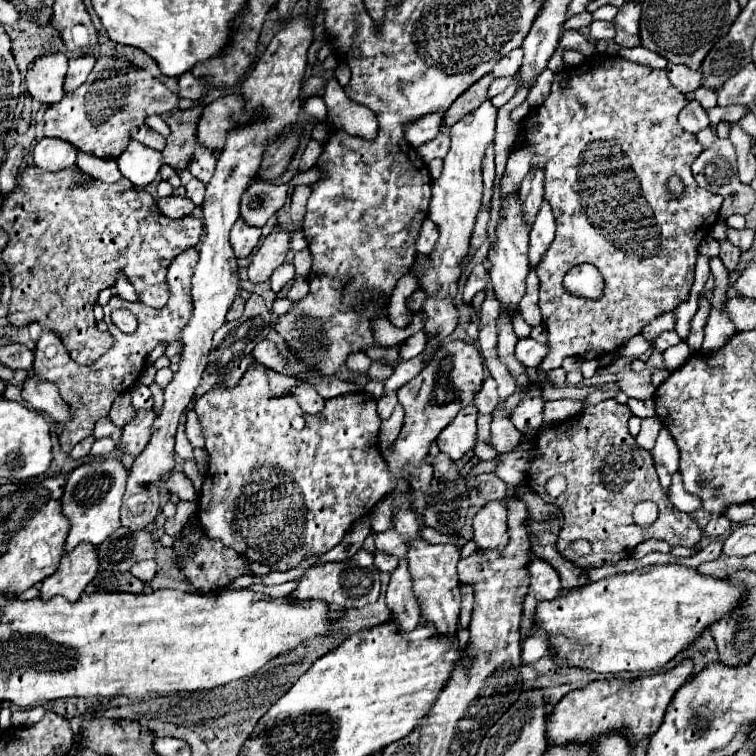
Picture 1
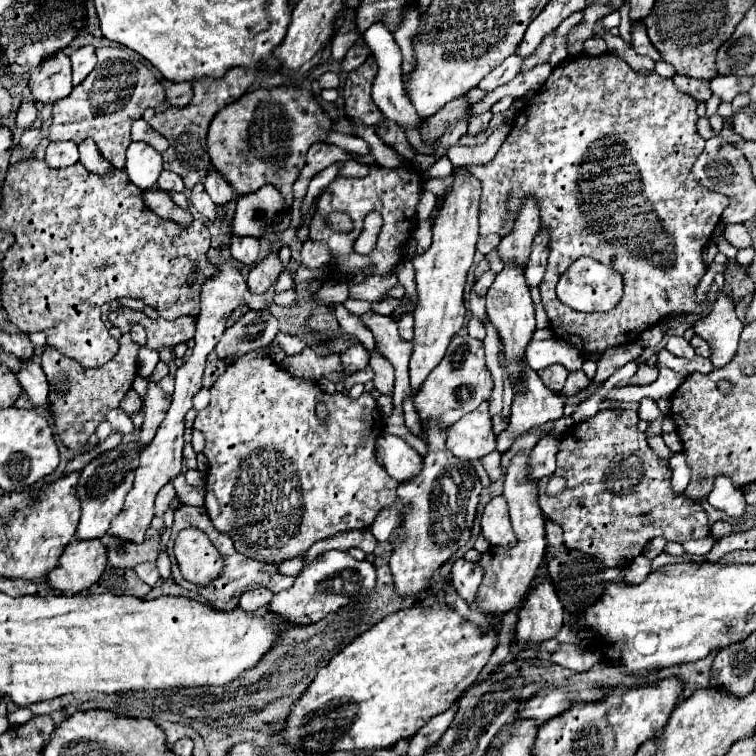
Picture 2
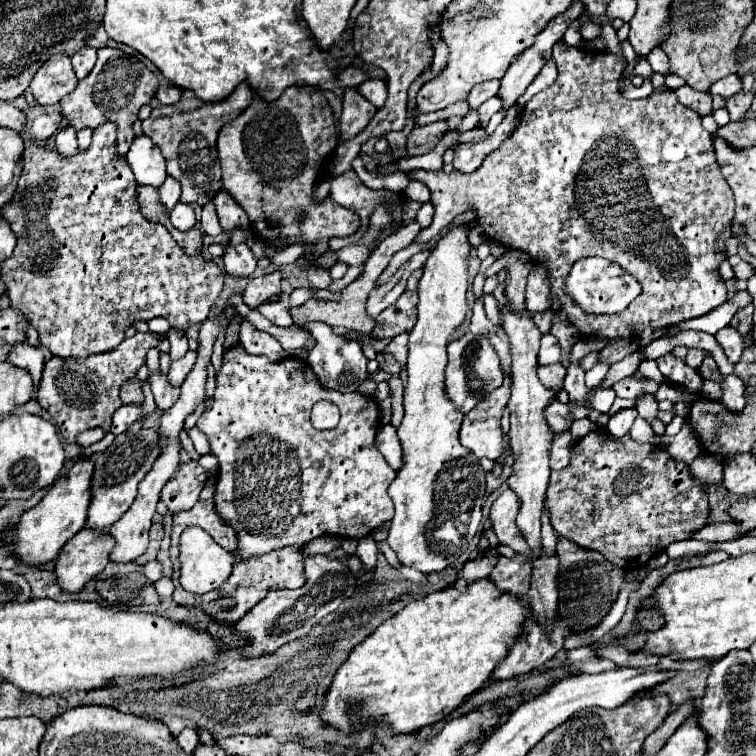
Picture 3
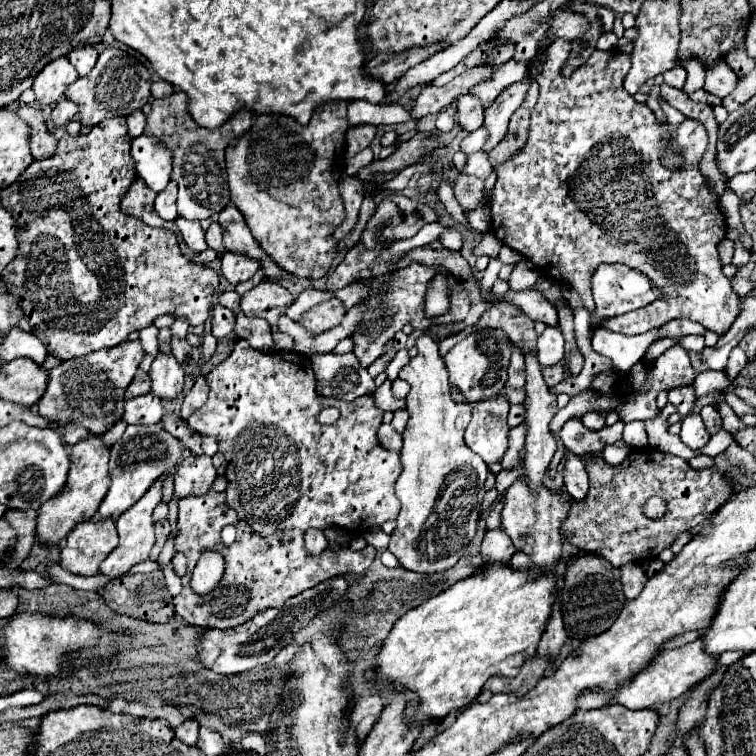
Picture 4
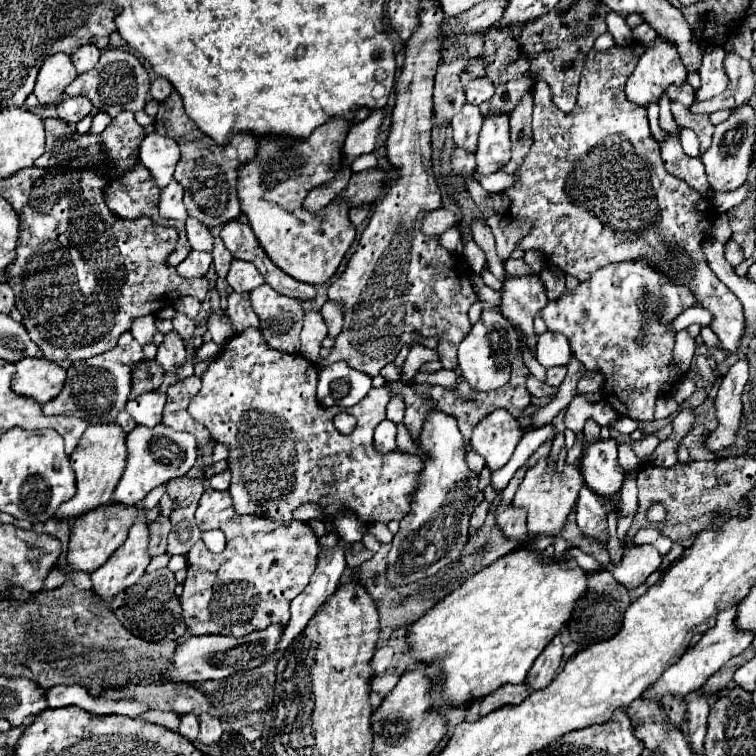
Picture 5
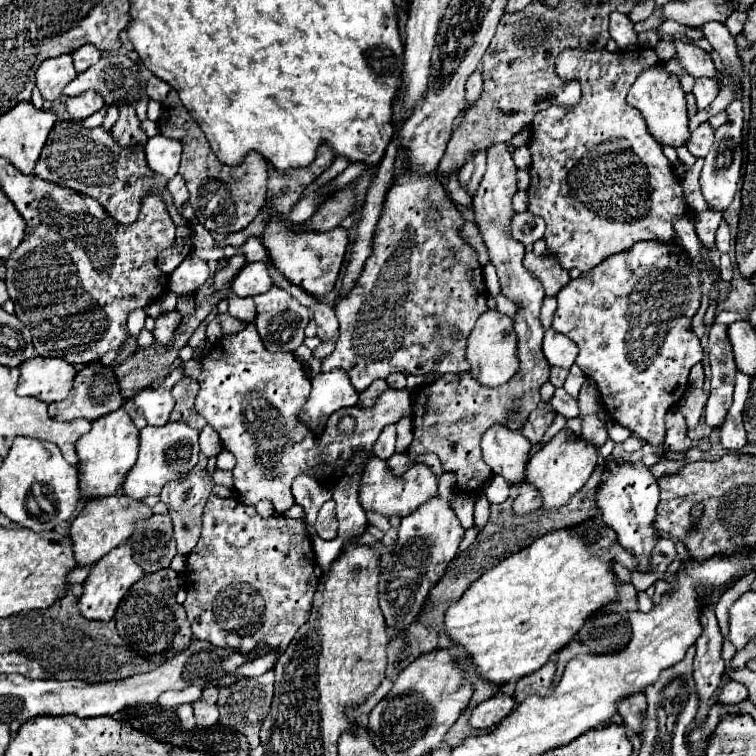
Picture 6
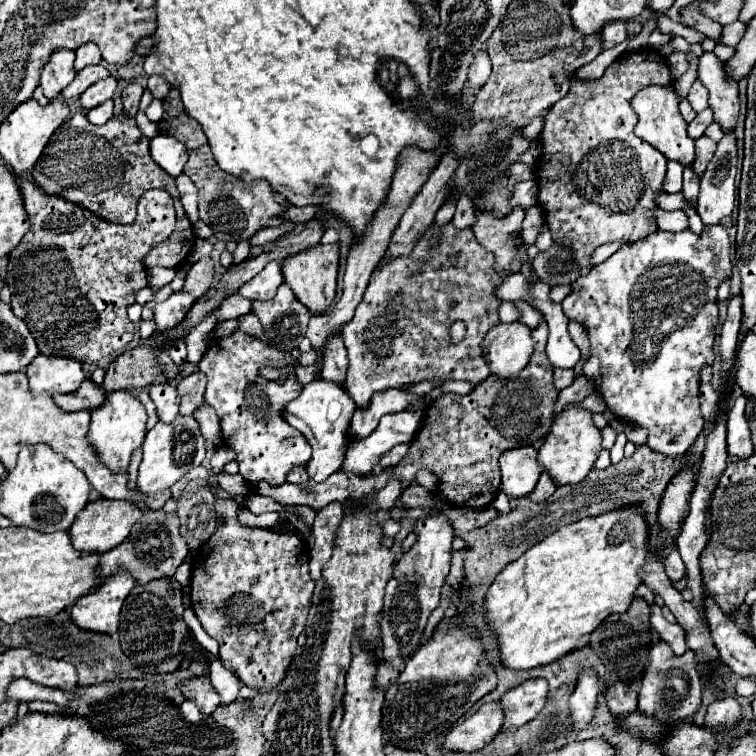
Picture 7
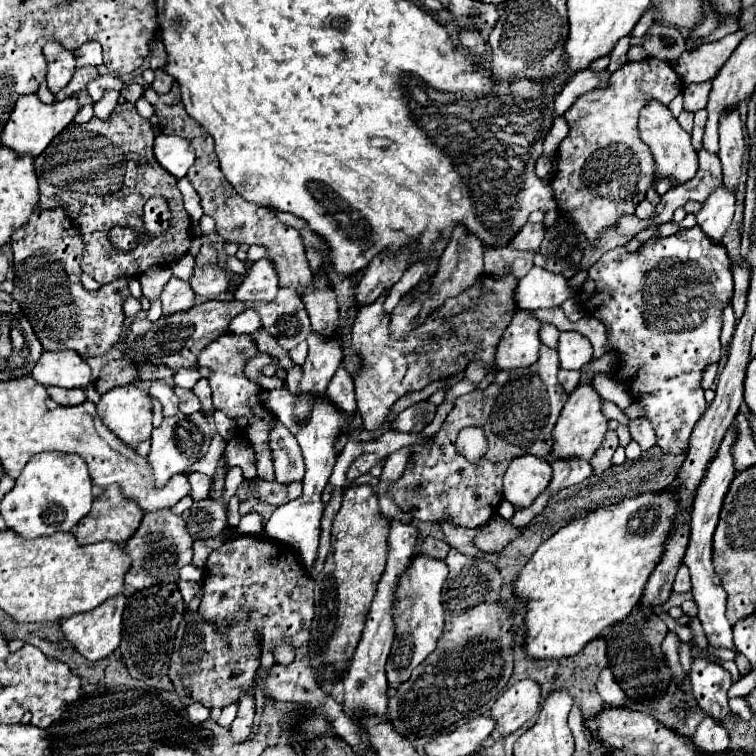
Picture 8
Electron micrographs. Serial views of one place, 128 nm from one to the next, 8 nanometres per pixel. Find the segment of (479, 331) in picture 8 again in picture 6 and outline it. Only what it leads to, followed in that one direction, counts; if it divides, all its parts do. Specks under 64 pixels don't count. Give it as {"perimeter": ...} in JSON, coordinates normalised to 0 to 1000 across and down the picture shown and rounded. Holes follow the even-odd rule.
{"perimeter":[[[529,204],[524,214],[524,235],[519,249],[513,251],[505,291],[500,294],[495,336],[489,339],[489,347],[484,347],[479,368],[474,370],[474,378],[468,378],[468,389],[444,399],[450,450],[444,455],[444,463],[426,476],[426,492],[452,487],[463,497],[463,505],[468,516],[474,516],[474,521],[481,519],[503,497],[516,497],[521,492],[548,497],[569,492],[579,497],[587,497],[593,492],[619,492],[622,479],[616,476],[616,447],[624,439],[630,423],[646,410],[646,389],[632,336],[614,315],[608,315],[614,288],[590,259],[585,243],[574,235],[574,230],[550,233],[537,225],[537,217],[537,204]],[[601,434],[608,434],[611,447],[598,447]]]}

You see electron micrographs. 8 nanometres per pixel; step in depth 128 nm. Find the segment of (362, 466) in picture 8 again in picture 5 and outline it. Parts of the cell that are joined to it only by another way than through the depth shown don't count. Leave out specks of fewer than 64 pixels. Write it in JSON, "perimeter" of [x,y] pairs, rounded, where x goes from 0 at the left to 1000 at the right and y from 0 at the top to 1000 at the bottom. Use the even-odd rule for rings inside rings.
{"perimeter":[[[556,455],[545,458],[534,484],[532,484],[532,497],[534,497],[534,508],[542,508],[548,495],[556,489],[556,484],[561,479],[571,479],[571,476],[579,476],[579,466],[577,463],[569,463],[569,460],[561,460]],[[521,524],[519,529],[516,529],[516,534],[513,534],[513,542],[511,542],[511,550],[513,550],[513,556],[521,556],[521,561],[529,561],[529,558],[534,558],[534,529],[532,529],[532,524]]]}

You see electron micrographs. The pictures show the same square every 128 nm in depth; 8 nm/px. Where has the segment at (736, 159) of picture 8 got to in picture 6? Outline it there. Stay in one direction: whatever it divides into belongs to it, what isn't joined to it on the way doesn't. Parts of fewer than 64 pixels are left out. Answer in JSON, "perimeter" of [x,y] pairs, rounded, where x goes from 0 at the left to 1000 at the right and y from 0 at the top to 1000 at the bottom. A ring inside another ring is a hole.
{"perimeter":[[[889,53],[889,56],[897,63],[894,77],[902,82],[902,87],[905,87],[905,93],[910,98],[915,98],[918,103],[929,103],[929,101],[947,103],[950,106],[950,114],[955,114],[955,101],[947,95],[944,85],[942,85],[942,77],[939,77],[939,71],[934,66],[921,63],[915,58],[905,58],[899,53]]]}

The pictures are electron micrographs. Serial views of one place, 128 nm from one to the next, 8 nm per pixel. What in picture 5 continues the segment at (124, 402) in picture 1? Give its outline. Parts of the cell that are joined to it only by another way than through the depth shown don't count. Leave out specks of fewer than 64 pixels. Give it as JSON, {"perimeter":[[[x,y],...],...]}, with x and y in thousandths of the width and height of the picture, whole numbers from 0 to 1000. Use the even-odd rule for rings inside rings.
{"perimeter":[[[206,476],[183,479],[183,484],[177,484],[177,489],[175,489],[175,521],[172,521],[172,526],[180,526],[196,516],[212,513],[214,503],[217,503],[217,489]]]}

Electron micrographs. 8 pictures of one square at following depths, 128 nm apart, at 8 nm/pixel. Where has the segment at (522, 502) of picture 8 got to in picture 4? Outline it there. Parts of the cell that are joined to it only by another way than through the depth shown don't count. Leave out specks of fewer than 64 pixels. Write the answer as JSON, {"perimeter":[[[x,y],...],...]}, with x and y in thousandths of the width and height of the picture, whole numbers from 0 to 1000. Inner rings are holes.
{"perimeter":[[[667,526],[640,529],[624,537],[624,556],[616,566],[616,587],[630,598],[643,614],[664,611],[672,595],[672,540]]]}

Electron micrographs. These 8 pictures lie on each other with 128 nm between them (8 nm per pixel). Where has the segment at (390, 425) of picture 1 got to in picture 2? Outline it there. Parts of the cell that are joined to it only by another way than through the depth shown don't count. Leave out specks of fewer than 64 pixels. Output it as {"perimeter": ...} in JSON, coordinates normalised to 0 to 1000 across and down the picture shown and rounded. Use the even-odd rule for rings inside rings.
{"perimeter":[[[484,413],[476,418],[479,429],[495,442],[497,458],[503,468],[521,484],[524,489],[524,505],[521,505],[521,540],[532,542],[532,529],[534,524],[542,521],[542,508],[540,508],[540,476],[542,476],[542,463],[545,452],[534,452],[526,444],[526,431],[519,421],[503,418],[495,413]]]}

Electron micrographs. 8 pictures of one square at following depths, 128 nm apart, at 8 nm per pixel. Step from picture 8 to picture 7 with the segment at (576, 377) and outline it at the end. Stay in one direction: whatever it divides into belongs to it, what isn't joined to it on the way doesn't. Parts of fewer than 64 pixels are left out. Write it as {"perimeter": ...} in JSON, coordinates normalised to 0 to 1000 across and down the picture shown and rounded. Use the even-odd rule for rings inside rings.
{"perimeter":[[[733,487],[733,511],[738,516],[751,513],[759,505],[759,489],[746,489],[746,487]]]}

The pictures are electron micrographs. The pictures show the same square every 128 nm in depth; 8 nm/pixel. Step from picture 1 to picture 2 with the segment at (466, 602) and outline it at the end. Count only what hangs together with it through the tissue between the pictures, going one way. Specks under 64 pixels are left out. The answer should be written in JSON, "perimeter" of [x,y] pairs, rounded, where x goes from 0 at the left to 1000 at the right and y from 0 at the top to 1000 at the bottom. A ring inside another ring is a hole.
{"perimeter":[[[608,738],[608,741],[601,743],[595,762],[598,762],[598,772],[601,772],[603,783],[606,783],[619,799],[627,799],[630,780],[632,780],[635,770],[638,770],[638,762],[640,762],[638,749]]]}

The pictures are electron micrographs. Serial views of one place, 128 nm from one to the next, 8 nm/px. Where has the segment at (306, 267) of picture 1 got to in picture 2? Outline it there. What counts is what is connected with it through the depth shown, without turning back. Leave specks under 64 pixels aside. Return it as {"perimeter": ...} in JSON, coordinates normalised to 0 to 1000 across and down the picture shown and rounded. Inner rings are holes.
{"perimeter":[[[407,317],[399,323],[397,349],[407,352],[407,354],[423,354],[423,352],[431,352],[437,347],[439,347],[439,333],[434,331],[431,323],[415,320],[415,317]]]}

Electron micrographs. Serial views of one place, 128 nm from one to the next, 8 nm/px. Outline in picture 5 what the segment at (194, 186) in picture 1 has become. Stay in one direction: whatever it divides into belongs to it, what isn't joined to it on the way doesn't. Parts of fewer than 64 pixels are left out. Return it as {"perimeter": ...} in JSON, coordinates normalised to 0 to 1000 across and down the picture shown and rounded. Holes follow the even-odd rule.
{"perimeter":[[[286,315],[286,325],[283,325],[280,339],[283,339],[286,365],[288,365],[288,370],[296,370],[299,362],[302,362],[302,357],[304,357],[304,347],[307,347],[310,341],[307,341],[304,333],[299,331],[299,325],[294,325],[294,317],[291,317],[291,315]]]}

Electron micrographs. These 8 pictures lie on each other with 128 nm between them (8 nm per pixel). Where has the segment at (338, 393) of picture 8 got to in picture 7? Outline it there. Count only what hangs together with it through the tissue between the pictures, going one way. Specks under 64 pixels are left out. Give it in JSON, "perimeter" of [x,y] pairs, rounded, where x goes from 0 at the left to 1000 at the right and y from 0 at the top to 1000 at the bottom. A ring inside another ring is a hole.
{"perimeter":[[[439,442],[429,458],[429,476],[426,476],[423,497],[434,505],[444,505],[444,508],[455,511],[458,487],[460,487],[460,468],[452,455],[452,444]]]}

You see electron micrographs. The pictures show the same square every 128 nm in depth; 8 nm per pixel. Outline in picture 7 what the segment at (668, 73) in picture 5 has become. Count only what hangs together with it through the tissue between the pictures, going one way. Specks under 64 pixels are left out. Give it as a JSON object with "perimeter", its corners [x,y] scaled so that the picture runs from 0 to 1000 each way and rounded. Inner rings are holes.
{"perimeter":[[[857,114],[847,119],[839,132],[836,143],[844,151],[844,164],[841,164],[841,180],[862,190],[868,198],[873,198],[884,212],[894,212],[902,220],[913,220],[918,214],[918,185],[907,177],[907,161],[899,153],[897,146],[897,130],[892,124],[892,116],[876,116],[876,114]]]}

